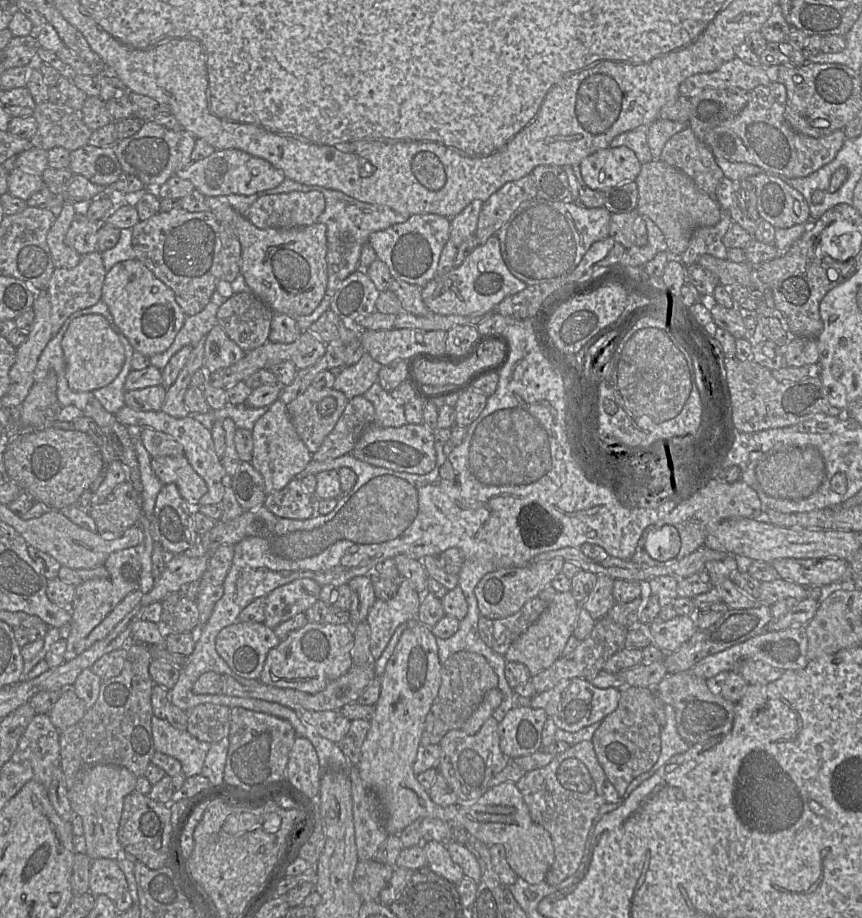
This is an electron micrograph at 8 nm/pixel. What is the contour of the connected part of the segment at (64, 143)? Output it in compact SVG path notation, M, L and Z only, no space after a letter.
M46 101L35 105L33 116L37 122L37 131L30 139L33 147L46 151L61 147L72 152L89 144L92 131L84 123L82 111L74 110L66 104L58 105Z

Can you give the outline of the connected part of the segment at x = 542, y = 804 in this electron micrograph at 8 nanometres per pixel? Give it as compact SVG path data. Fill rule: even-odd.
M582 741L556 755L547 766L526 772L515 783L523 795L532 819L544 827L551 836L555 859L546 874L545 881L549 885L560 885L578 870L594 819L598 815L600 808L607 803L603 791L606 779L606 774L597 758L592 741Z

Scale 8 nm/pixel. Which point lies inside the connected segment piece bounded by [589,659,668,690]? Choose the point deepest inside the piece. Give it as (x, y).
(650, 675)

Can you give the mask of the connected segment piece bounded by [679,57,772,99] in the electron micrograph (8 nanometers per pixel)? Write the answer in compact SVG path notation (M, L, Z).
M735 57L714 72L688 77L680 84L679 93L690 99L705 88L738 87L751 91L757 86L767 86L771 83L763 67L751 66Z

